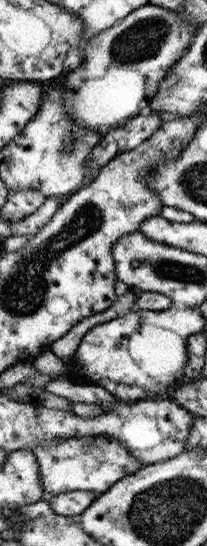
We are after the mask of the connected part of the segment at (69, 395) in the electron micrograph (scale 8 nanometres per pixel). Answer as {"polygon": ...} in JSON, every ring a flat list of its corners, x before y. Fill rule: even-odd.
{"polygon":[[52,379,46,387,45,391,50,391,58,397,65,397,72,403,84,402,95,403,106,410,112,407,116,402,116,396,108,392,100,385,76,384,70,379]]}

